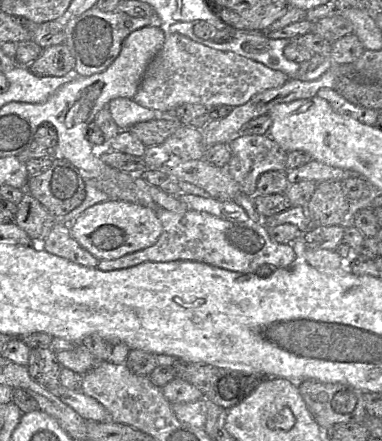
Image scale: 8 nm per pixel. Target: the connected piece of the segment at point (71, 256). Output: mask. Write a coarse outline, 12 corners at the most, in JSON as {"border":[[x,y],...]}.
{"border":[[59,220],[37,245],[53,255],[95,268],[98,259]]}

